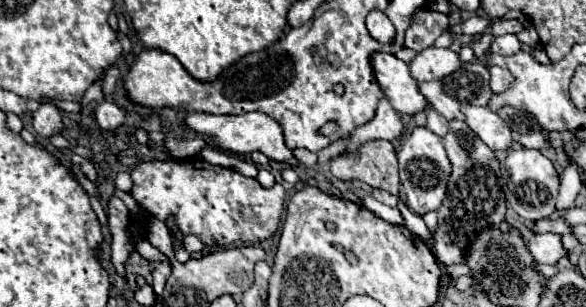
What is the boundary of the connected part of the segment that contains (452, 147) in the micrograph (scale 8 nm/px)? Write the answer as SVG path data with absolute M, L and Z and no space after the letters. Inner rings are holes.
M451 121L449 133L443 137L445 151L453 163L447 195L439 207L439 227L433 233L435 257L445 265L465 263L473 237L489 227L497 227L505 219L505 197L501 191L501 167L495 153L469 129L465 121ZM487 165L487 167L473 167Z

